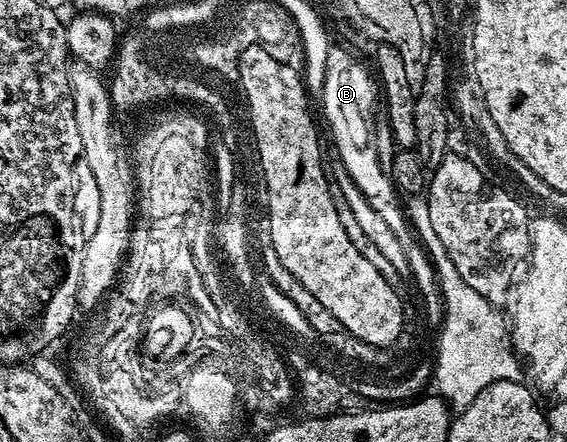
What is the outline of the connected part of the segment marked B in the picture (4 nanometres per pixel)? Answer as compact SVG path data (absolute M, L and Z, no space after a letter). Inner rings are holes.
M338 46L330 47L320 107L326 111L326 120L330 123L330 132L334 135L335 146L338 147L336 156L341 161L341 167L346 168L352 182L360 186L372 210L376 210L376 214L384 218L385 224L388 225L388 233L396 234L396 239L401 241L405 252L410 253L412 246L416 243L415 233L408 223L408 216L403 205L402 208L398 205L400 196L384 167L384 160L374 153L374 128L370 125L370 115L374 112L376 80L371 69L367 68L352 53L345 52Z

